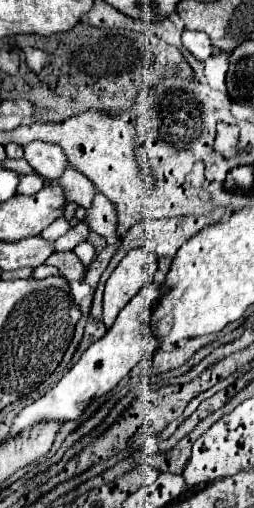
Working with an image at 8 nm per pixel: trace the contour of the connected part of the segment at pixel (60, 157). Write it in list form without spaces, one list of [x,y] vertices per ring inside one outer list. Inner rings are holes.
[[[47,142],[27,144],[25,146],[25,160],[43,178],[57,178],[67,166],[67,158],[65,158],[63,150],[55,144],[47,144]]]

